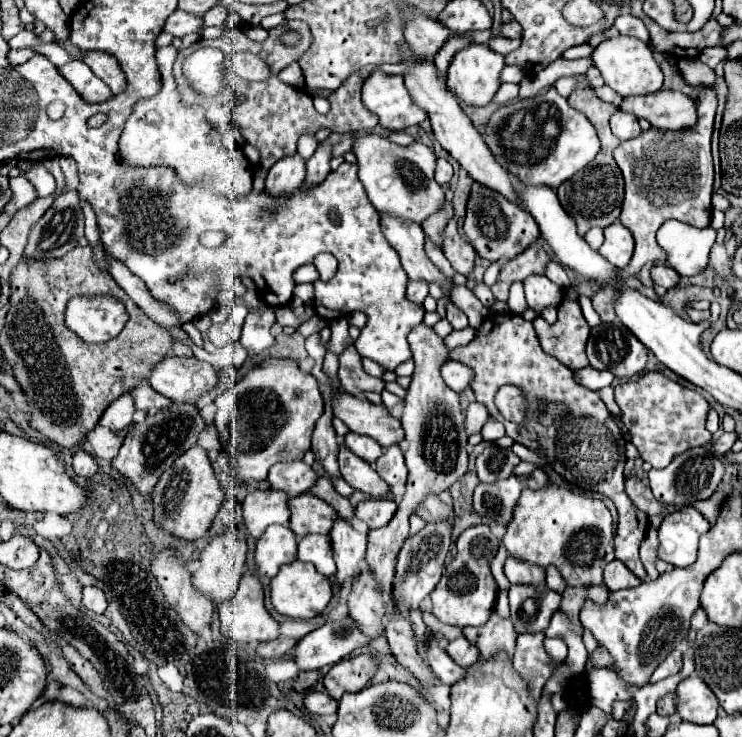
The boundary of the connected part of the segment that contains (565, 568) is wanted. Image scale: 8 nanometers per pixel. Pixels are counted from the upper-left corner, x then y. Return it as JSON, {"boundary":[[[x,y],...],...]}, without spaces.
{"boundary":[[[547,482],[539,490],[525,488],[513,508],[513,518],[507,524],[503,544],[509,554],[531,564],[547,568],[555,564],[569,586],[603,584],[601,560],[605,546],[613,538],[613,518],[609,508],[593,496],[577,494],[565,486]]]}

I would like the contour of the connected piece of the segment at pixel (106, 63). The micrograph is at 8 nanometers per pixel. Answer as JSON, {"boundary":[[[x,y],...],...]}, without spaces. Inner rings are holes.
{"boundary":[[[67,38],[65,42],[59,42],[59,46],[65,48],[67,54],[69,54],[73,60],[85,62],[85,64],[93,70],[93,74],[99,76],[99,78],[111,88],[113,94],[123,92],[123,88],[125,88],[125,76],[123,76],[121,66],[119,66],[119,62],[117,62],[115,56],[109,56],[107,52],[99,52],[99,50],[97,50],[97,52],[81,52],[81,50],[77,50],[77,48],[71,44],[69,38]]]}

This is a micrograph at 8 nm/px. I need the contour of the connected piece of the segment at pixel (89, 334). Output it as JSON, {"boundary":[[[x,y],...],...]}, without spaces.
{"boundary":[[[75,296],[65,310],[65,326],[87,344],[115,338],[127,318],[125,306],[113,296]]]}

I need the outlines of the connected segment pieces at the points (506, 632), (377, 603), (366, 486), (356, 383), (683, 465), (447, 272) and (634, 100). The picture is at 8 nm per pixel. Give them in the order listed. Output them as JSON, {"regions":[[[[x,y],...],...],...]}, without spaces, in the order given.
{"regions":[[[[497,612],[491,614],[491,618],[487,620],[485,626],[479,626],[479,628],[469,626],[463,630],[463,634],[469,642],[475,642],[475,646],[481,652],[481,658],[491,658],[499,650],[505,650],[509,656],[513,656],[517,632],[515,632],[511,620],[501,618]]],[[[363,570],[355,580],[349,594],[349,616],[357,622],[361,632],[379,638],[383,634],[385,608],[381,602],[381,590],[369,570]]],[[[345,446],[339,452],[339,470],[341,476],[355,488],[365,492],[371,498],[385,498],[389,492],[389,484],[379,478],[379,474],[365,464],[359,456],[353,456]]],[[[353,346],[345,348],[345,352],[339,356],[339,362],[341,362],[339,380],[345,388],[345,392],[349,392],[353,396],[361,396],[367,390],[373,390],[379,394],[385,390],[385,382],[381,378],[373,378],[367,372],[363,372],[361,356]]],[[[691,448],[683,454],[677,454],[667,468],[661,468],[661,470],[651,468],[649,470],[649,482],[651,482],[653,496],[663,506],[681,508],[681,506],[693,504],[697,500],[709,498],[717,490],[717,484],[721,482],[723,472],[725,472],[725,464],[719,456],[713,456],[711,452],[705,452],[703,448]]],[[[425,236],[425,252],[427,252],[427,256],[429,256],[429,260],[443,272],[443,276],[453,284],[453,274],[455,274],[455,270],[451,268],[451,264],[449,264],[449,260],[443,256],[443,252],[441,252],[441,248],[435,244],[435,242],[431,242],[427,236]]],[[[659,90],[645,96],[627,96],[621,106],[623,112],[633,112],[637,118],[649,120],[655,128],[681,130],[697,122],[695,102],[683,92]]]]}

